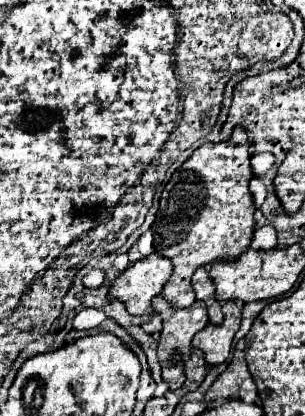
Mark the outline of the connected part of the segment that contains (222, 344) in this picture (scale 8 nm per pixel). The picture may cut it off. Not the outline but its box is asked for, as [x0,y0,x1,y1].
[192,300,242,366]

